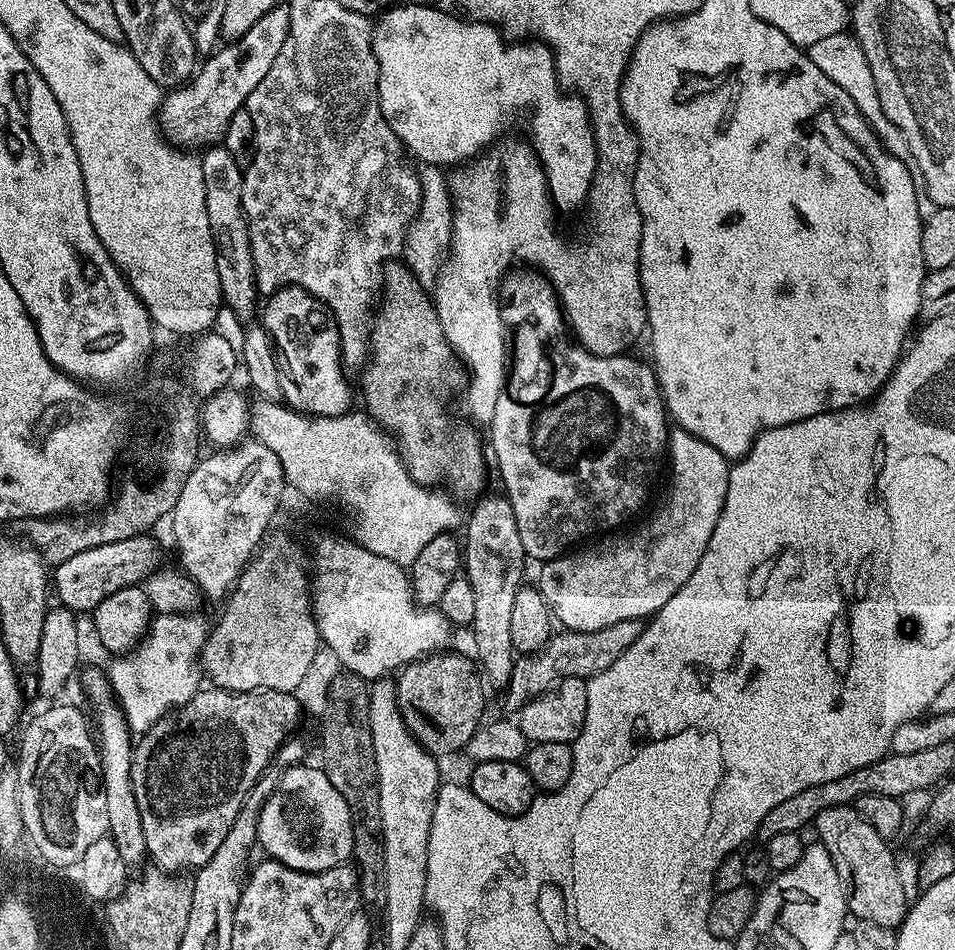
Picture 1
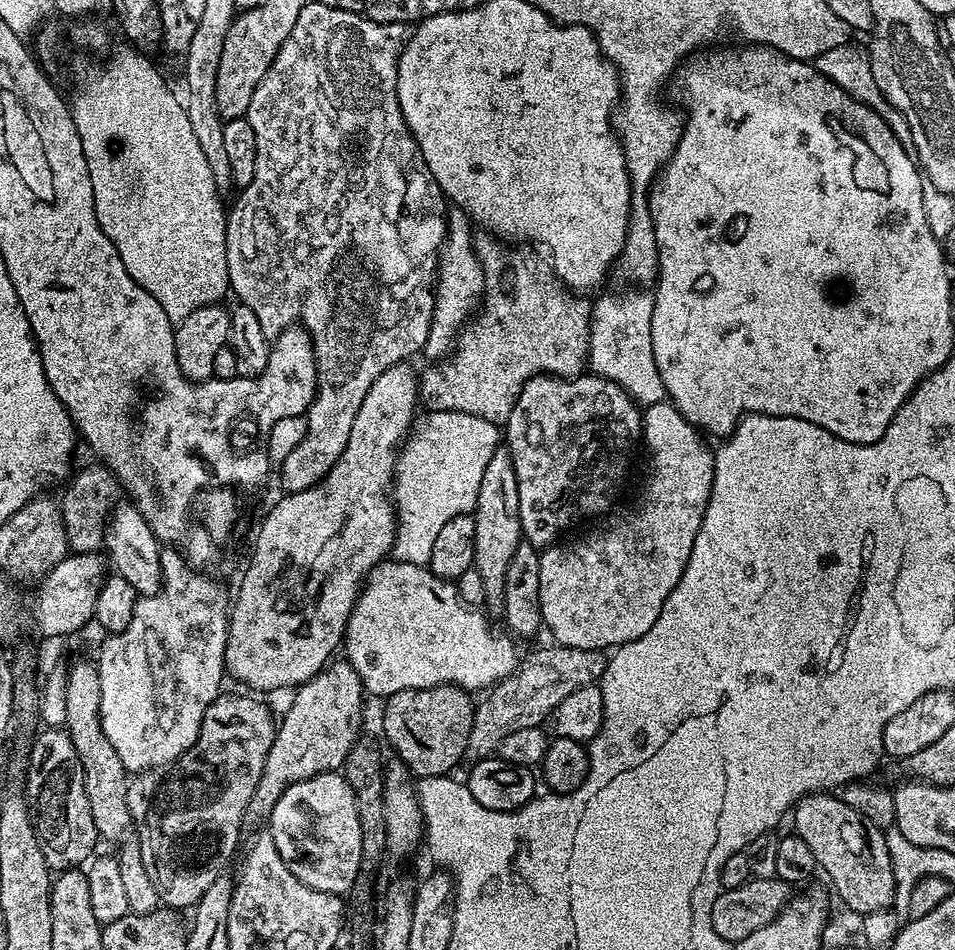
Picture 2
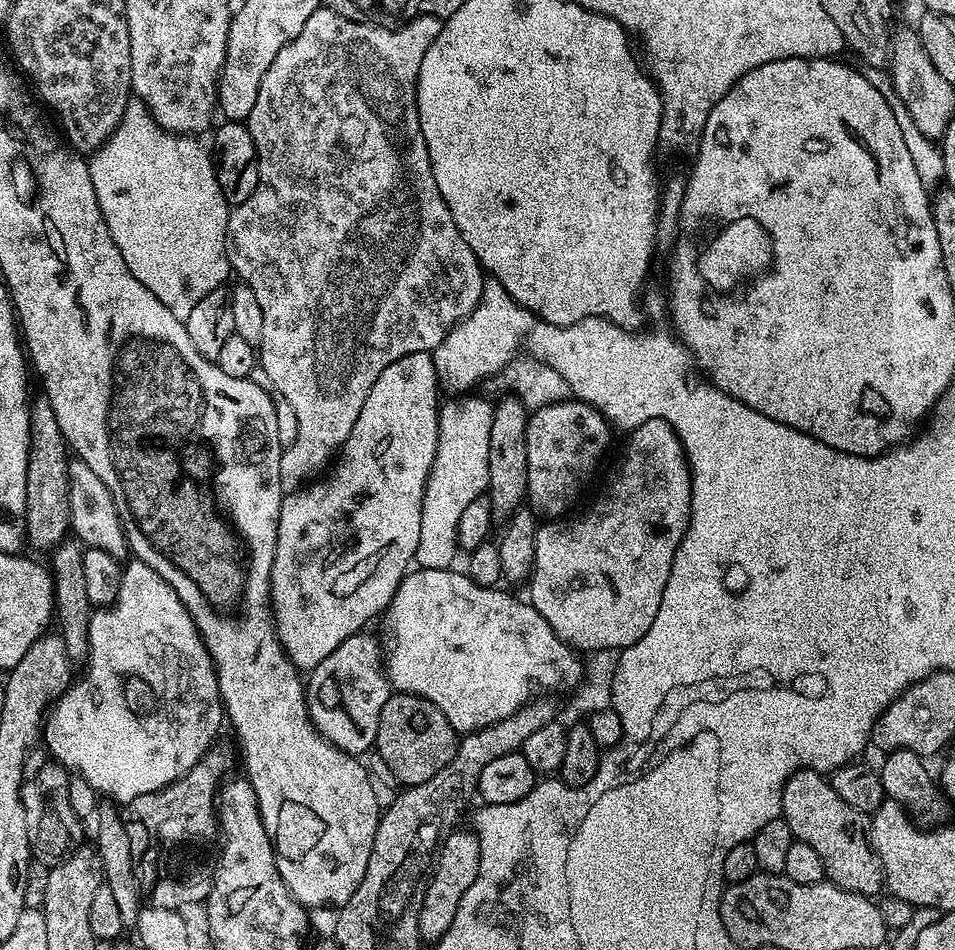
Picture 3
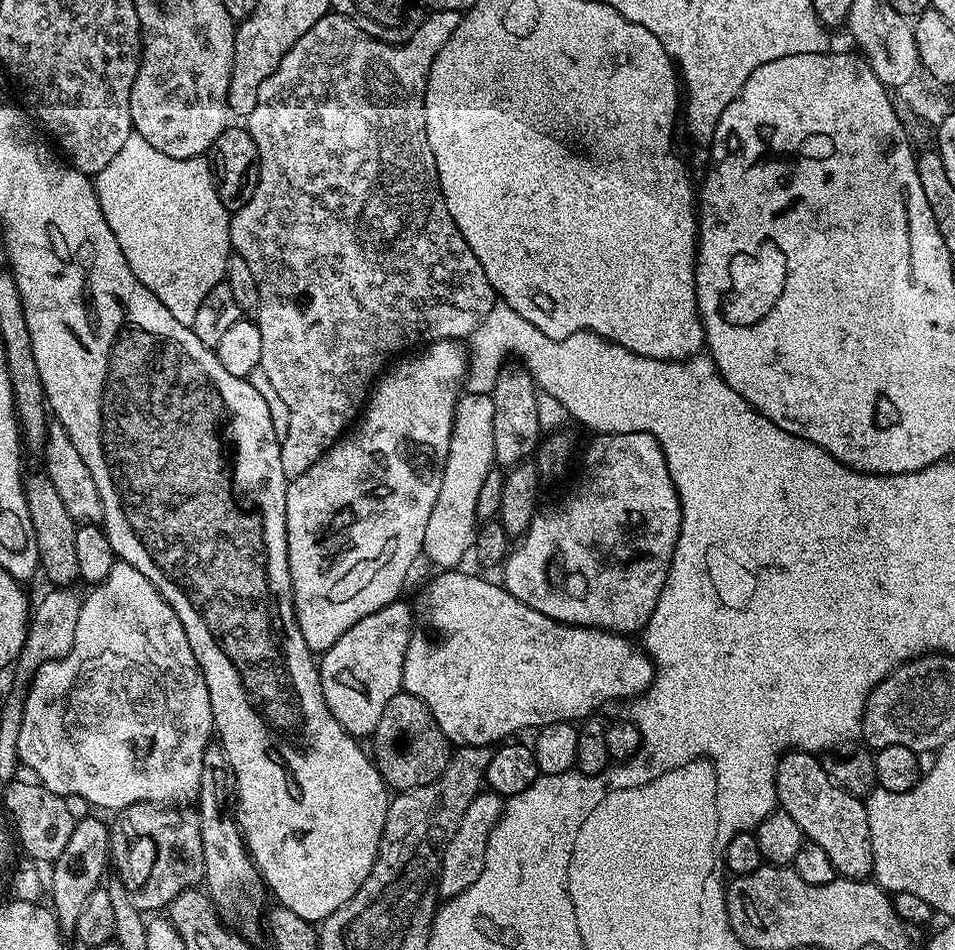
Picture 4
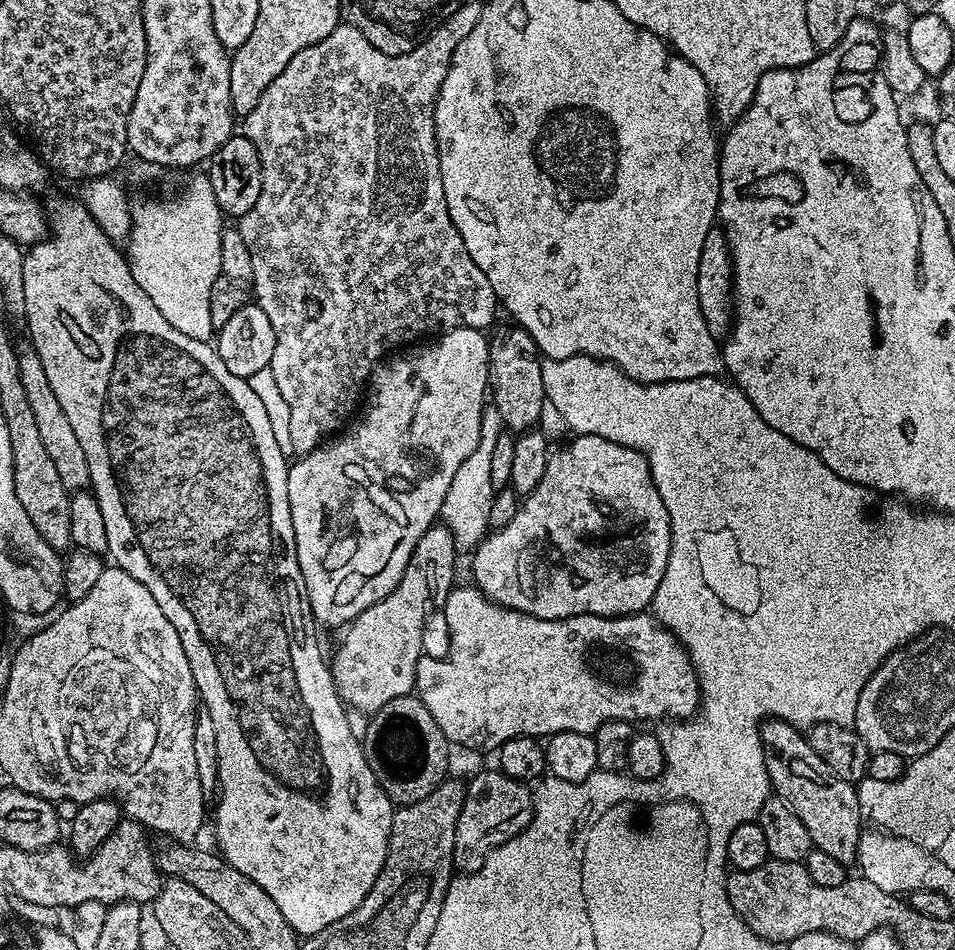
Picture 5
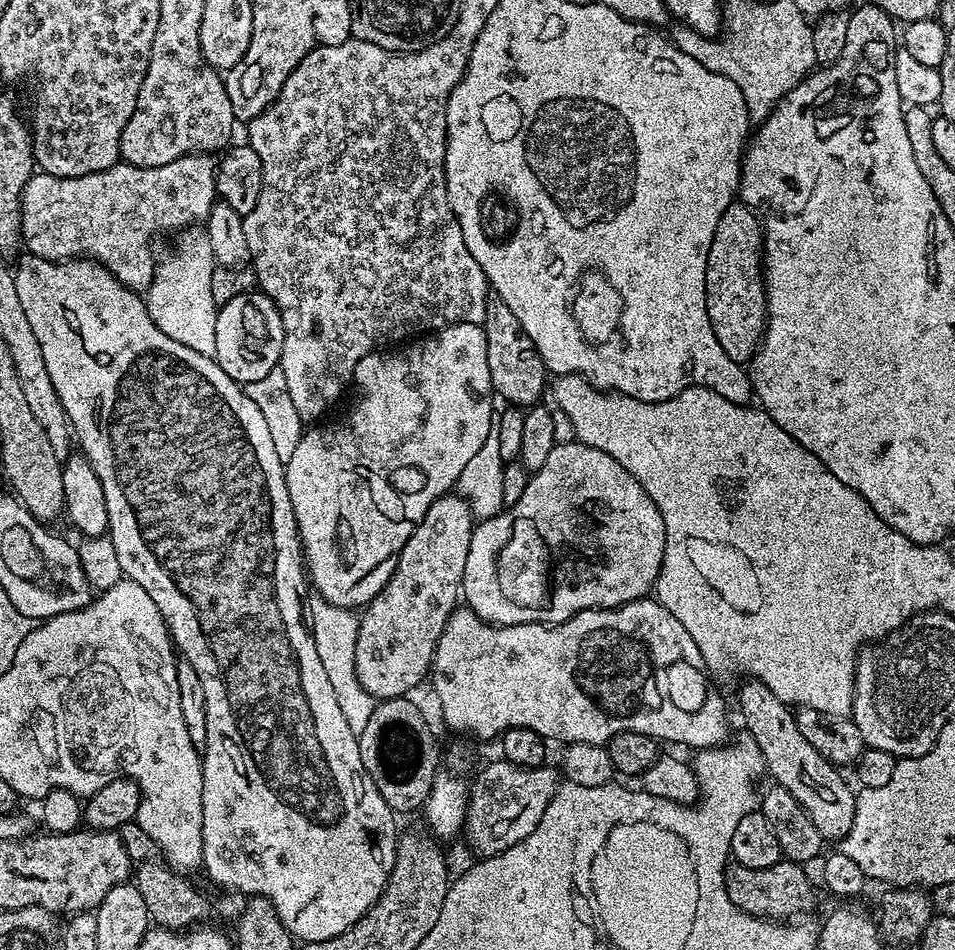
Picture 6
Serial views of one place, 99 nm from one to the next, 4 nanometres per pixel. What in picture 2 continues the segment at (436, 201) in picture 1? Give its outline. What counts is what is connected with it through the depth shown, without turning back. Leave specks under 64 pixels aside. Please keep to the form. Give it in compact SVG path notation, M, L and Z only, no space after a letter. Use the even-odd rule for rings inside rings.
M455 206L449 207L446 215L448 232L444 235L444 246L438 253L438 279L434 285L436 309L432 315L428 340L422 349L423 355L428 355L432 362L449 355L462 325L469 319L468 311L471 310L472 303L475 300L477 303L478 298L483 297L486 291L484 265L480 263L480 257L476 254L474 236L472 240L472 231L474 231L472 221L461 208Z

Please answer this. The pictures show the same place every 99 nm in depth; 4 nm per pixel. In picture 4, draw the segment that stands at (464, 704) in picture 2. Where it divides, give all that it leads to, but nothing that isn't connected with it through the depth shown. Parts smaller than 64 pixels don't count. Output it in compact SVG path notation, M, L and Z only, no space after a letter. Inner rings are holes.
M403 690L386 702L386 710L382 710L382 718L370 737L370 743L380 777L389 789L397 793L434 783L442 770L446 770L450 759L448 739L446 734L442 734L434 714L416 696Z

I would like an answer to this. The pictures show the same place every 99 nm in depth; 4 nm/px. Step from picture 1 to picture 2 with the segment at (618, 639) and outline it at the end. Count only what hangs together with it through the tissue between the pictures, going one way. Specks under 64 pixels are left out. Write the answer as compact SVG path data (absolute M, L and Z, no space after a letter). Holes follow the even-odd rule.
M549 644L521 659L516 670L501 680L487 693L484 701L475 705L470 726L470 742L466 753L469 761L487 760L499 749L500 744L510 734L518 730L541 727L552 711L563 702L566 696L578 688L596 684L604 674L607 664L605 653L578 650L577 647Z

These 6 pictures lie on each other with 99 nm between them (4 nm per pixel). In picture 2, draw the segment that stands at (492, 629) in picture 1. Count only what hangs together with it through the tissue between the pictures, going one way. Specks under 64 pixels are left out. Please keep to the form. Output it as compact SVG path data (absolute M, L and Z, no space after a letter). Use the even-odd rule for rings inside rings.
M497 446L494 454L490 454L490 463L482 474L482 486L478 486L476 510L471 515L474 518L474 566L478 574L482 574L484 604L500 610L504 607L506 566L510 566L510 558L514 558L514 550L518 550L522 542L518 478L507 447Z

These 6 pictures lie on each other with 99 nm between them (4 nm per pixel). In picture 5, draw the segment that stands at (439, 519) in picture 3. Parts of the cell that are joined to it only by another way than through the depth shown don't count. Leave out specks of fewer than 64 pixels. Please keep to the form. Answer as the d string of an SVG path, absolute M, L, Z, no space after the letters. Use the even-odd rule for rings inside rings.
M494 406L485 407L478 444L474 446L470 456L462 462L462 466L458 466L458 474L454 474L454 482L450 482L450 490L446 490L439 519L444 527L450 530L457 549L475 549L476 545L489 535L490 506L494 495L490 482L490 462L494 458L494 442L498 442L501 431L498 410Z

